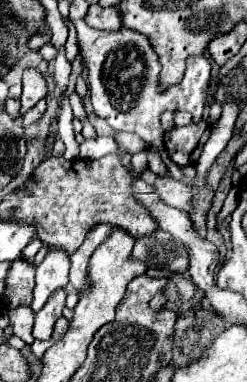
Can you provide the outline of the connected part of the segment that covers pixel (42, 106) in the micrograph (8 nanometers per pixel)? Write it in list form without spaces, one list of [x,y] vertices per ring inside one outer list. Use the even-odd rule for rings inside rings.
[[[40,100],[26,116],[24,116],[24,120],[22,120],[22,124],[24,126],[28,126],[28,124],[32,124],[32,122],[36,122],[36,120],[40,120],[40,116],[44,114],[44,110],[46,110],[46,100]]]

